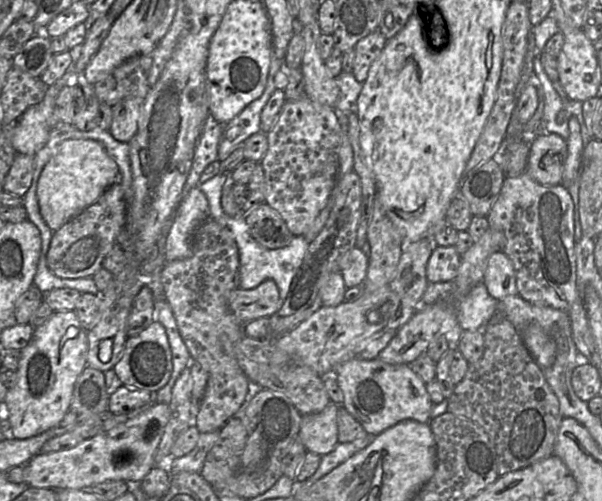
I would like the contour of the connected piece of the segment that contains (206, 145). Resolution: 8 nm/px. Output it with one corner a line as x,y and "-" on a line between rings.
211,114
204,122
201,135
195,147
191,171
187,177
181,199
188,192
199,186
199,179
205,168
218,159
218,146
223,124
219,123

